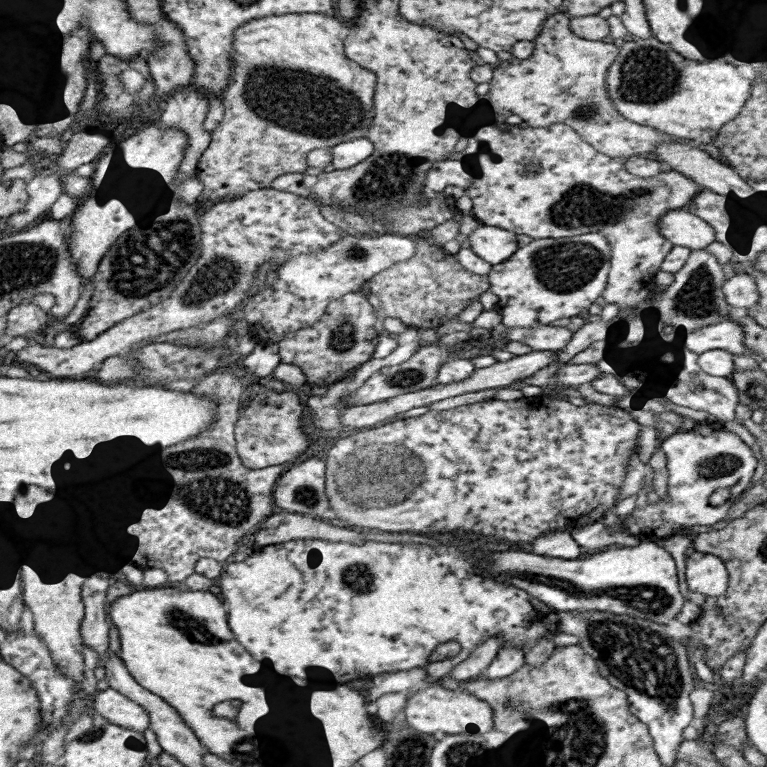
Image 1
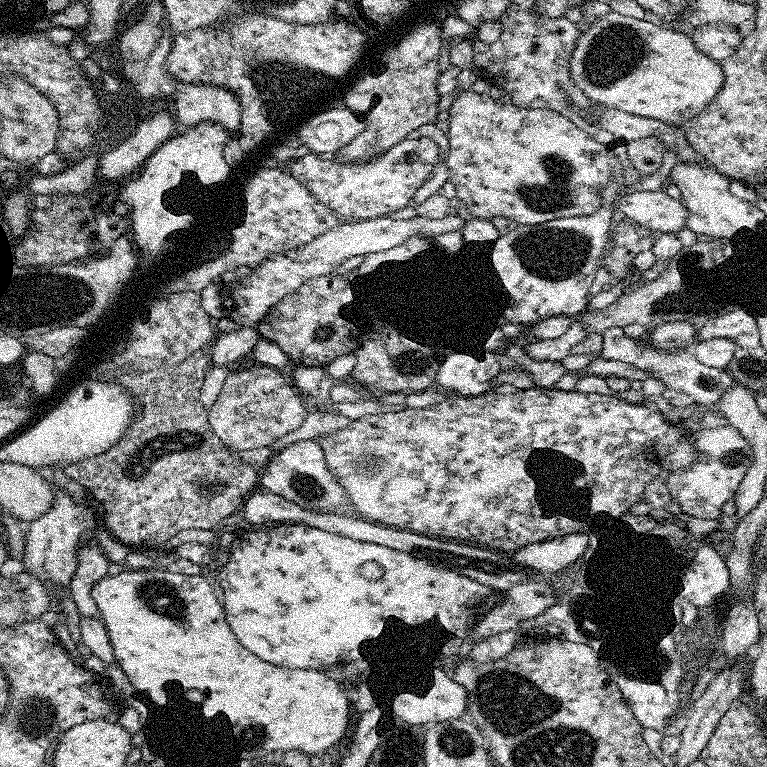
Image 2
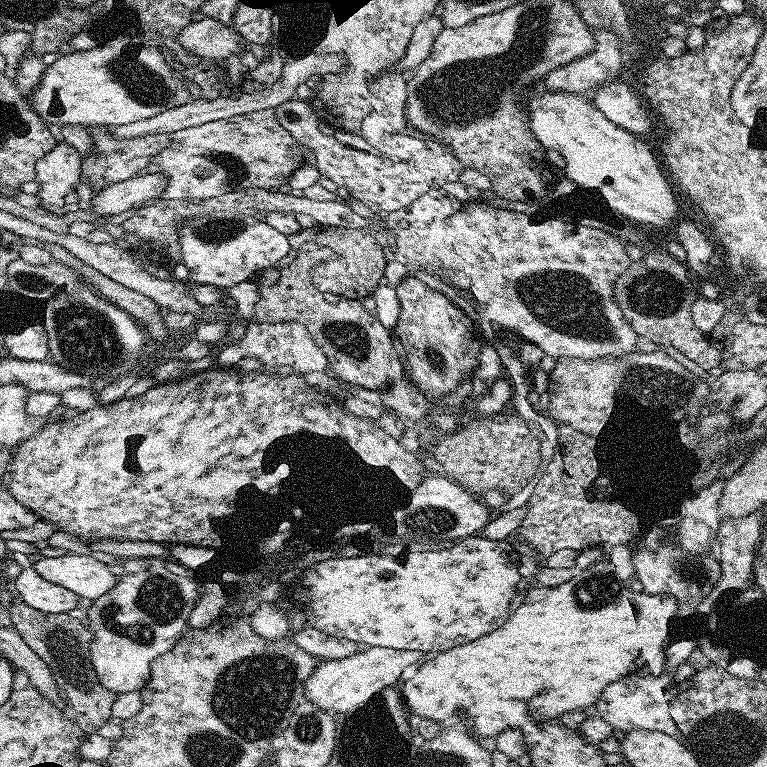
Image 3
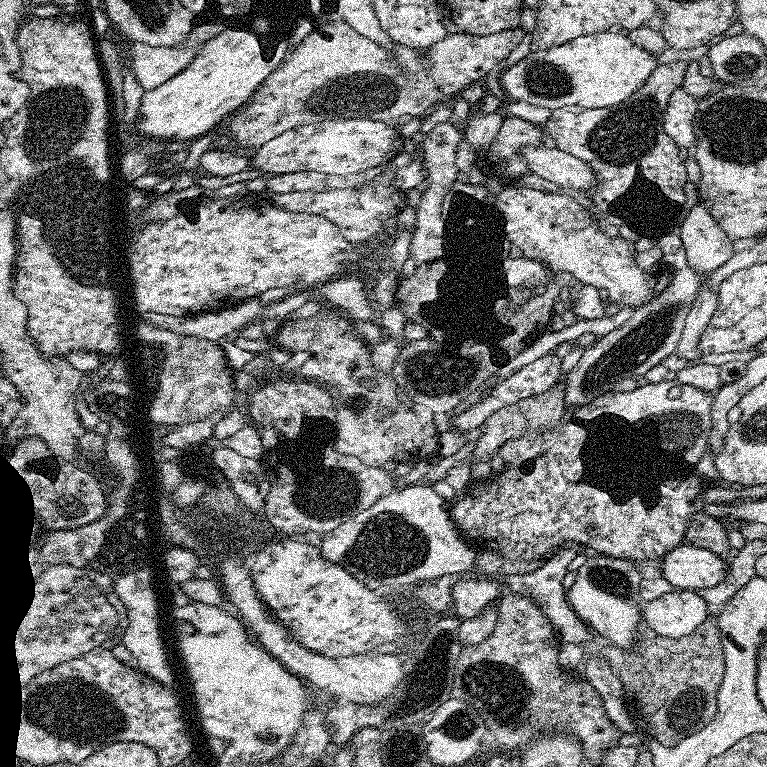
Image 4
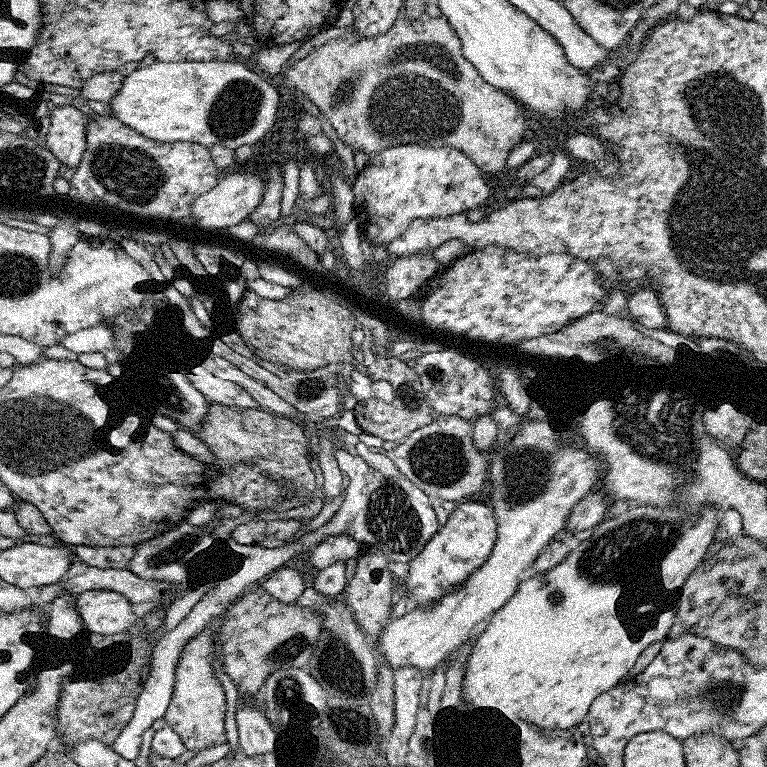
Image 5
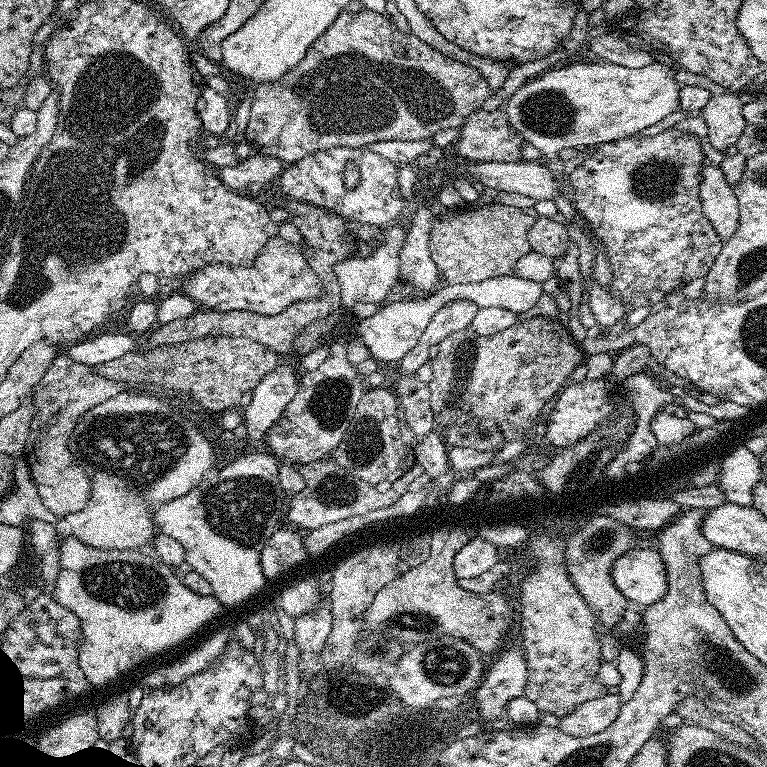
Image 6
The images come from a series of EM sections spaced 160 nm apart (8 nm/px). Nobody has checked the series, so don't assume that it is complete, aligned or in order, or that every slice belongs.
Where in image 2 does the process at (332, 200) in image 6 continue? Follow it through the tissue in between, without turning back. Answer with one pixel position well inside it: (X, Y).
(326, 133)

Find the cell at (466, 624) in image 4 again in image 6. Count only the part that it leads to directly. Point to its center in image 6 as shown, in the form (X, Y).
(472, 558)

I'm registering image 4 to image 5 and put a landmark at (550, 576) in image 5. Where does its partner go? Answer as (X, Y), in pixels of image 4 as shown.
(192, 602)

